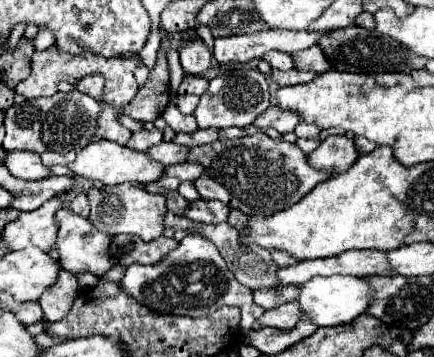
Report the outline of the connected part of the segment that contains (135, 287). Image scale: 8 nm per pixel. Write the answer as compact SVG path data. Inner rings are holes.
M187 235L179 247L157 265L129 265L119 285L145 307L167 315L207 317L223 305L235 305L241 311L240 327L246 331L265 313L265 309L253 301L253 291L241 285L227 269L219 249L201 235Z

